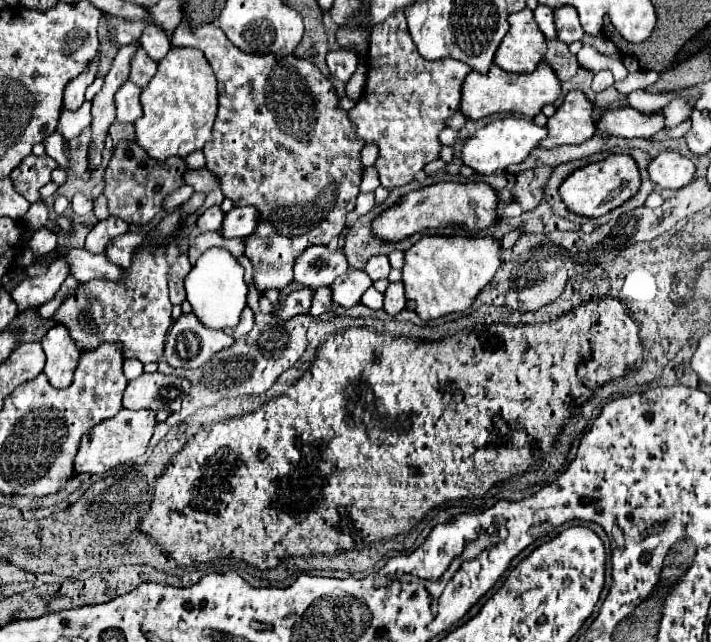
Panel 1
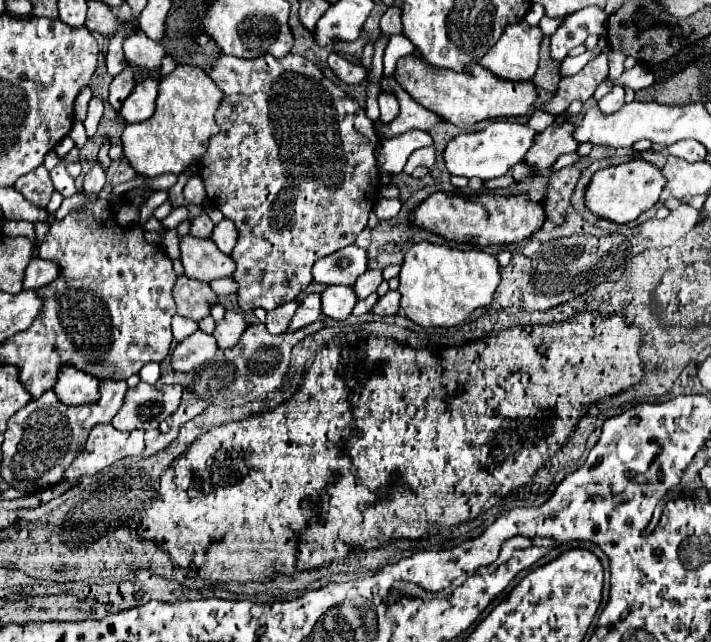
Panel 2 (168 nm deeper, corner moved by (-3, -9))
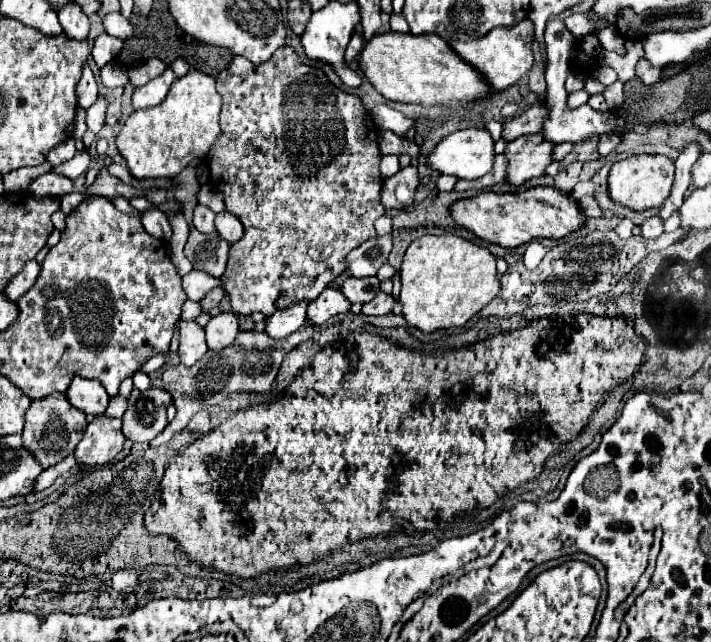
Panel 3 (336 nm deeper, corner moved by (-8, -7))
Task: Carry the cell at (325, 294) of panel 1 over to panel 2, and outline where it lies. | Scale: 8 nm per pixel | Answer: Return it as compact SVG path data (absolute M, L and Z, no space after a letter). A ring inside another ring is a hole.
M310 293L306 295L300 303L298 303L298 309L294 313L294 317L290 319L288 323L288 329L286 331L298 331L314 321L320 319L320 299L318 299L318 293Z

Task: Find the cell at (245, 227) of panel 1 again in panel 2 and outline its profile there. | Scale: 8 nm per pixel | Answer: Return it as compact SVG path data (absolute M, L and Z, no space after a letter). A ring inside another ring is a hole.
M222 219L218 225L214 225L214 231L212 231L212 241L218 245L218 249L226 255L230 255L232 247L236 245L236 237L238 237L238 231L234 227L234 223L230 219Z

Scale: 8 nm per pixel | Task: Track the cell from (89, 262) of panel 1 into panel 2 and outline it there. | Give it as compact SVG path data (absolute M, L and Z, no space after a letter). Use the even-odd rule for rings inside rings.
M32 259L24 271L24 289L38 289L42 283L50 283L50 279L58 277L58 267L44 259Z

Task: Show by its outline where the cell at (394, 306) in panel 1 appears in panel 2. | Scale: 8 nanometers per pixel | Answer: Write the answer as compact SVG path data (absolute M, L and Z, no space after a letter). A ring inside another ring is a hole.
M388 291L384 297L378 299L378 303L372 307L372 313L382 315L382 317L390 317L396 315L400 309L400 293L398 291Z

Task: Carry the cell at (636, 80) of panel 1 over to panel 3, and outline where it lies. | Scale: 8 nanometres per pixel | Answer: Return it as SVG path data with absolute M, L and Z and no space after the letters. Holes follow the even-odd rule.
M615 81L613 85L605 87L603 91L603 97L607 101L607 107L613 111L613 109L619 109L619 105L623 105L625 101L625 93L623 93L623 83L621 81Z

